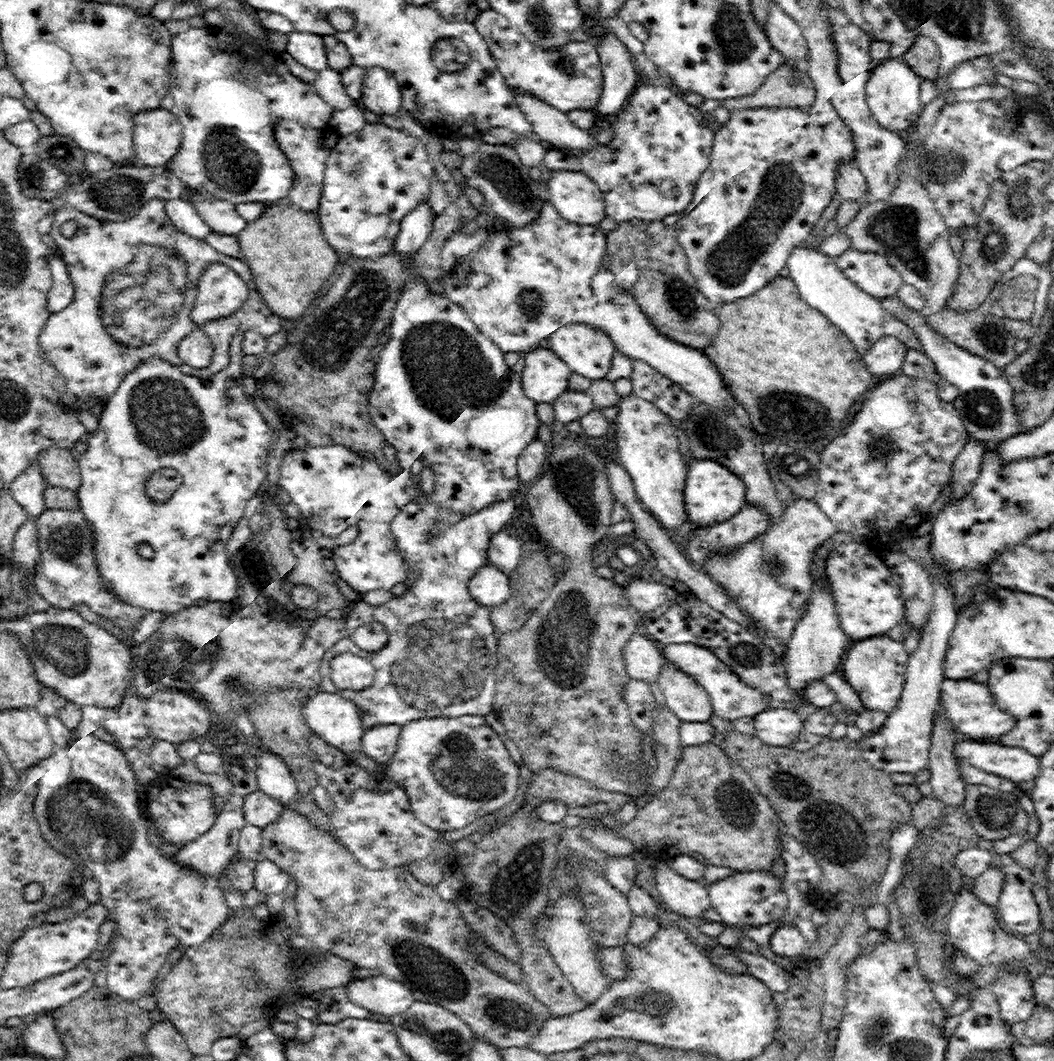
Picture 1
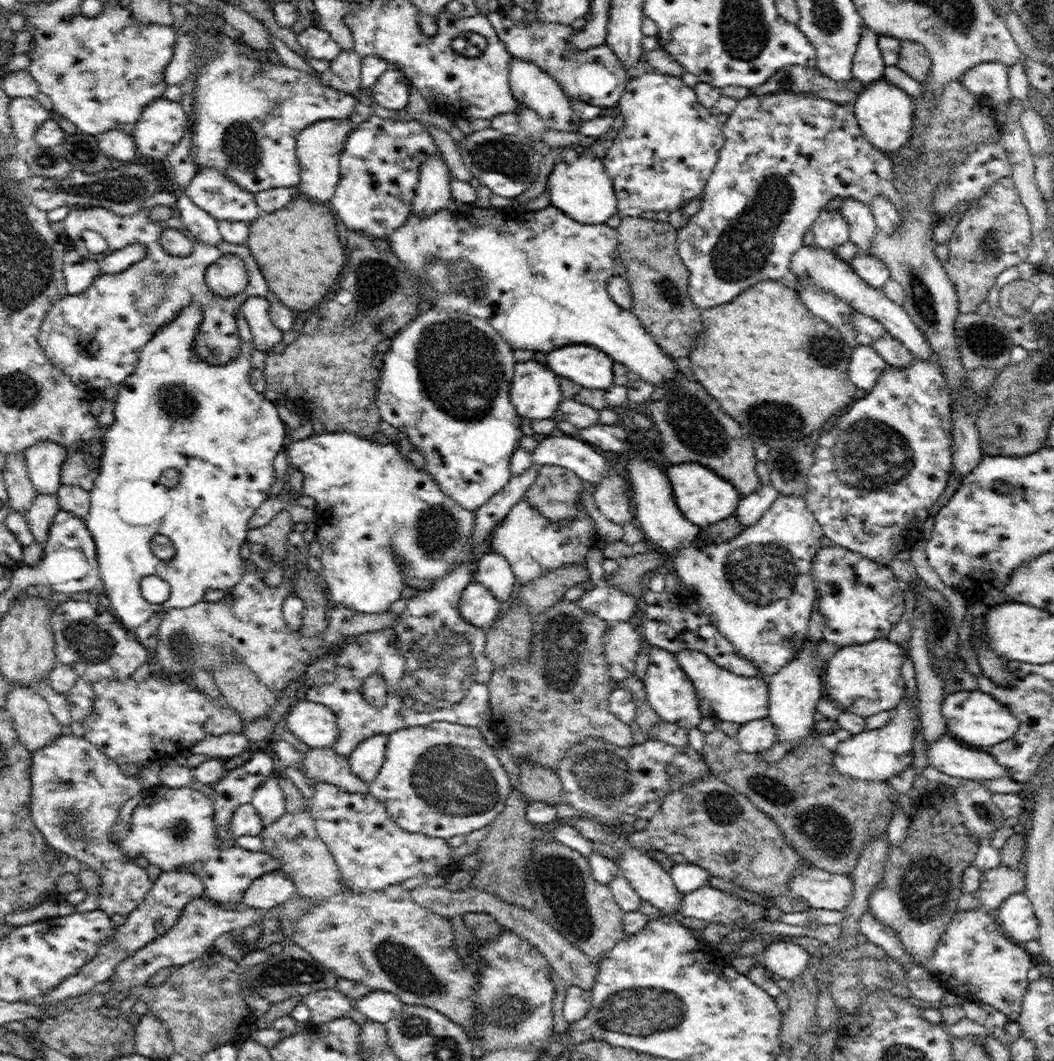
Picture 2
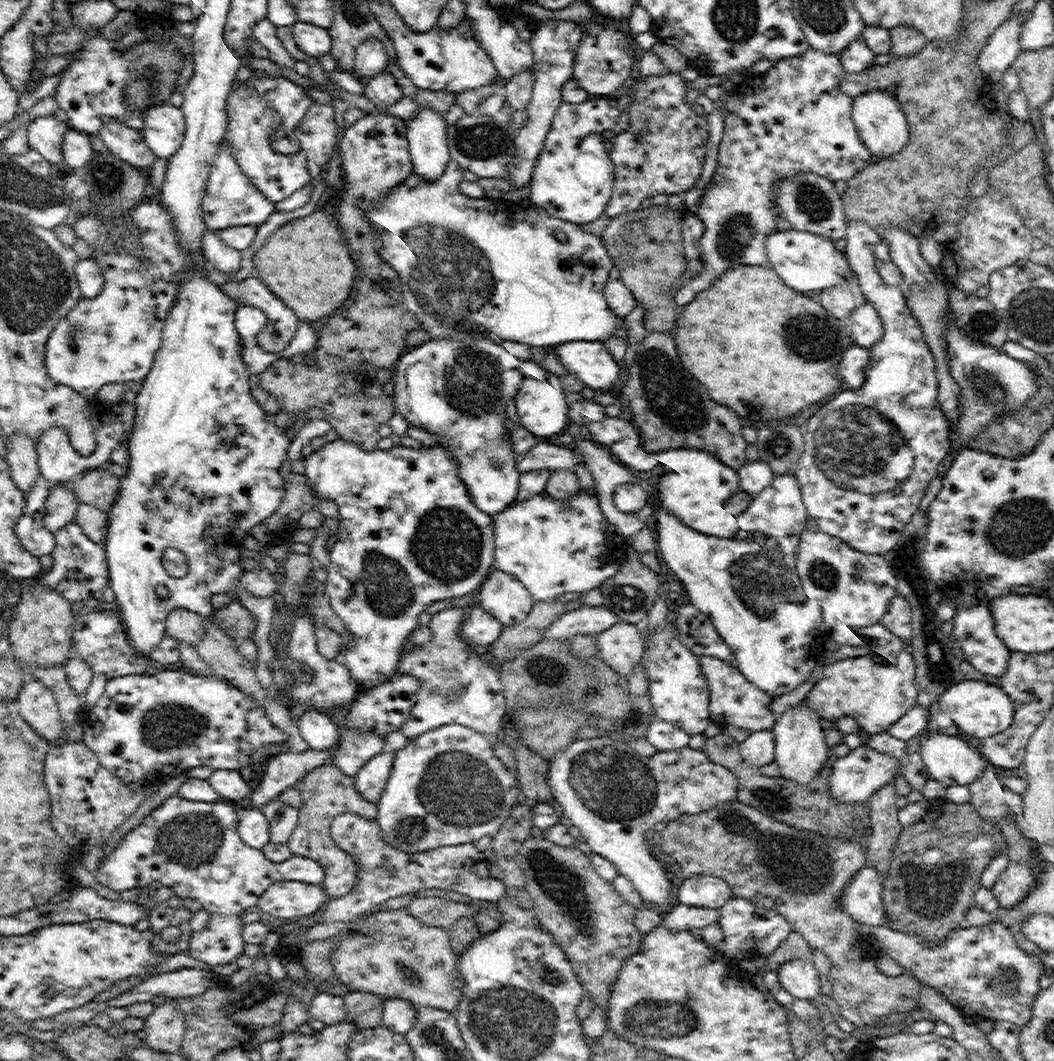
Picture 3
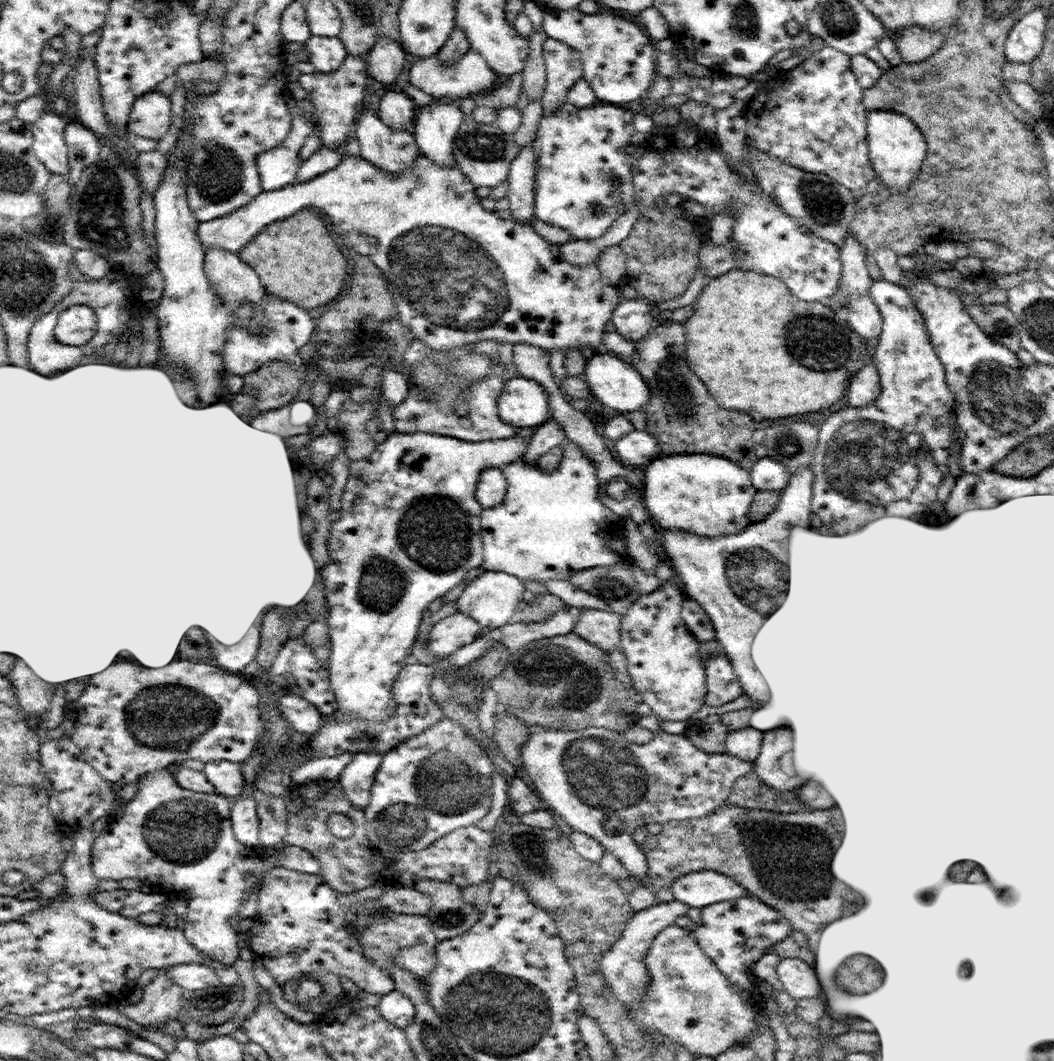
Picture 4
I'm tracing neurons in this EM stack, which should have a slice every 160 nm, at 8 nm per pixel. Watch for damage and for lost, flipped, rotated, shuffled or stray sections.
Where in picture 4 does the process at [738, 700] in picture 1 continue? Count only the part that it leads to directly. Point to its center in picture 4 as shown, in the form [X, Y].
[722, 687]

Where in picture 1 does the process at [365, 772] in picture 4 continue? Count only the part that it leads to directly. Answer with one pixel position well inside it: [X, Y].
[380, 743]

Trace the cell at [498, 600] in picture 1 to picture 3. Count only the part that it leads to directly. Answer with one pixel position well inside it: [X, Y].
[481, 629]

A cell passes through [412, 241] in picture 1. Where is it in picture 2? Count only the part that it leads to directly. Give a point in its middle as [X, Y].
[435, 186]

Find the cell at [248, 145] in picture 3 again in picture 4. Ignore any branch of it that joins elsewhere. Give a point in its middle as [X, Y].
[280, 166]

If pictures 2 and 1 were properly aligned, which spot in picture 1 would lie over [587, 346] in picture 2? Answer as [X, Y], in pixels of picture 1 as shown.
[596, 338]

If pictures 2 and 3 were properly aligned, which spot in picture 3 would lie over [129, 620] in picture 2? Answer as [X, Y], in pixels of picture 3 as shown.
[139, 629]

